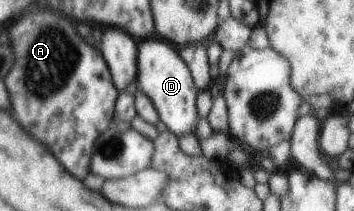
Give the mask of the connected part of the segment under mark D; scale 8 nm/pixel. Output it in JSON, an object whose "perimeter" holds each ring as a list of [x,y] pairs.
{"perimeter":[[[157,39],[137,40],[137,82],[139,91],[143,95],[148,95],[153,103],[153,107],[165,123],[166,127],[179,137],[191,135],[197,129],[197,106],[195,103],[197,97],[196,83],[193,83],[193,73],[189,65],[179,53],[175,51],[173,45]]]}

